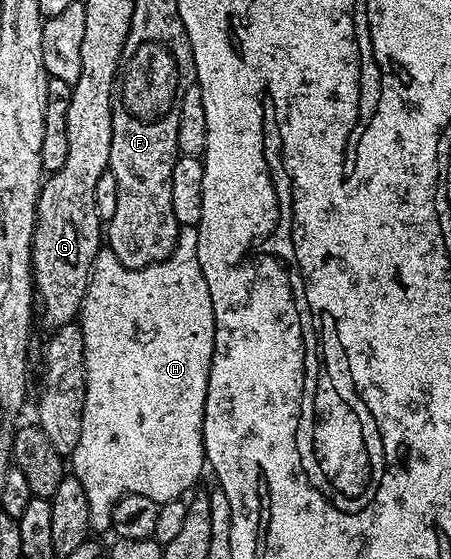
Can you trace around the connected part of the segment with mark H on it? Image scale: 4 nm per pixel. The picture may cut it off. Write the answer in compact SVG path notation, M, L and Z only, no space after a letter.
M181 227L175 249L160 263L124 267L113 251L97 252L79 316L85 358L85 400L83 429L71 456L71 474L87 492L90 528L108 532L110 510L123 495L143 493L143 497L151 497L151 501L159 504L188 496L201 470L206 470L201 430L213 356L215 313L207 281L203 281L203 269L199 269L198 245L196 227Z

